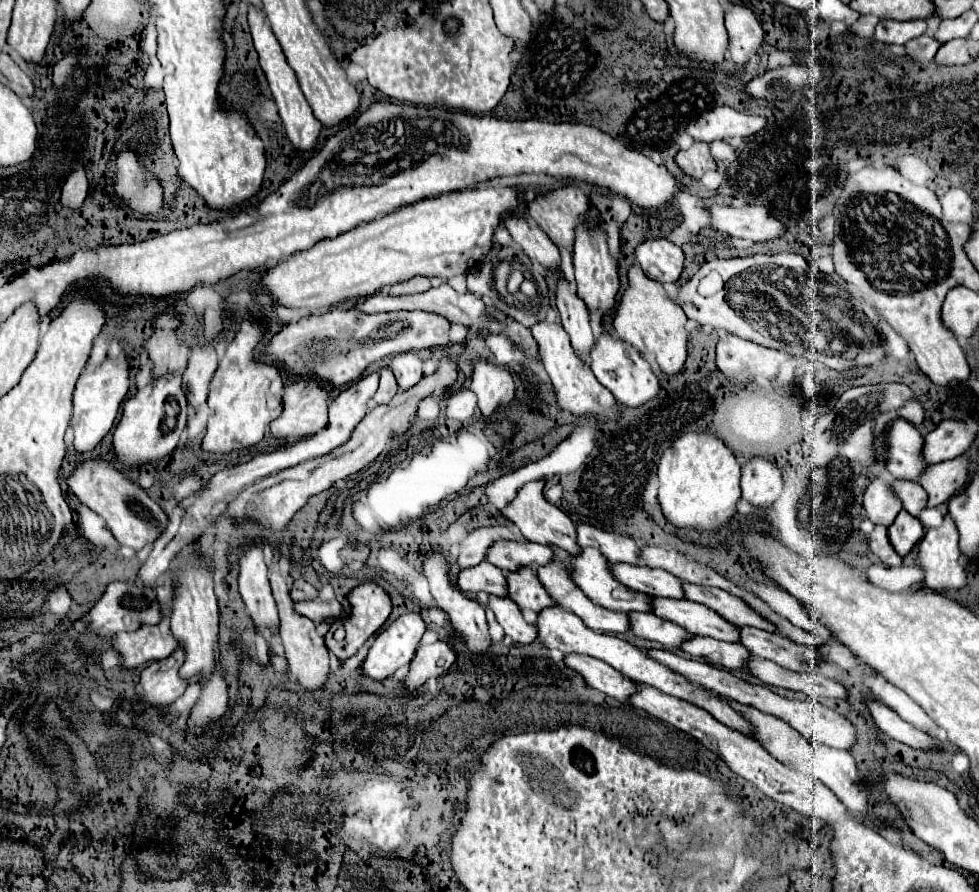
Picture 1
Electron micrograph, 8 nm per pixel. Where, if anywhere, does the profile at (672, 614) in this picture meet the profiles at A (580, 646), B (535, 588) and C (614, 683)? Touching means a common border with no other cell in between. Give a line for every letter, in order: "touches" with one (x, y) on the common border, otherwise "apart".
A: apart
B: apart
C: apart

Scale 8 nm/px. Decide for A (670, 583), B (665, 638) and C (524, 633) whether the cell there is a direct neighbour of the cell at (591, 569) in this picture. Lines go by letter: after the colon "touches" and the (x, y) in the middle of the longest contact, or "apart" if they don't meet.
A: touches (627, 586)
B: touches (639, 612)
C: apart

